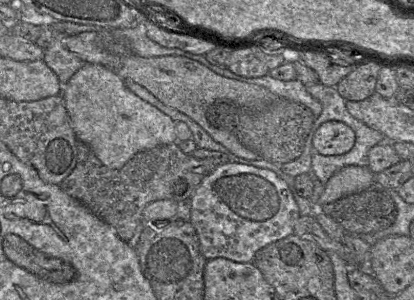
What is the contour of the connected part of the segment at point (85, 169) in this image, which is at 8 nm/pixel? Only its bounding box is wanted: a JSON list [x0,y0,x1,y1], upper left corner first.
[59,140,217,242]

